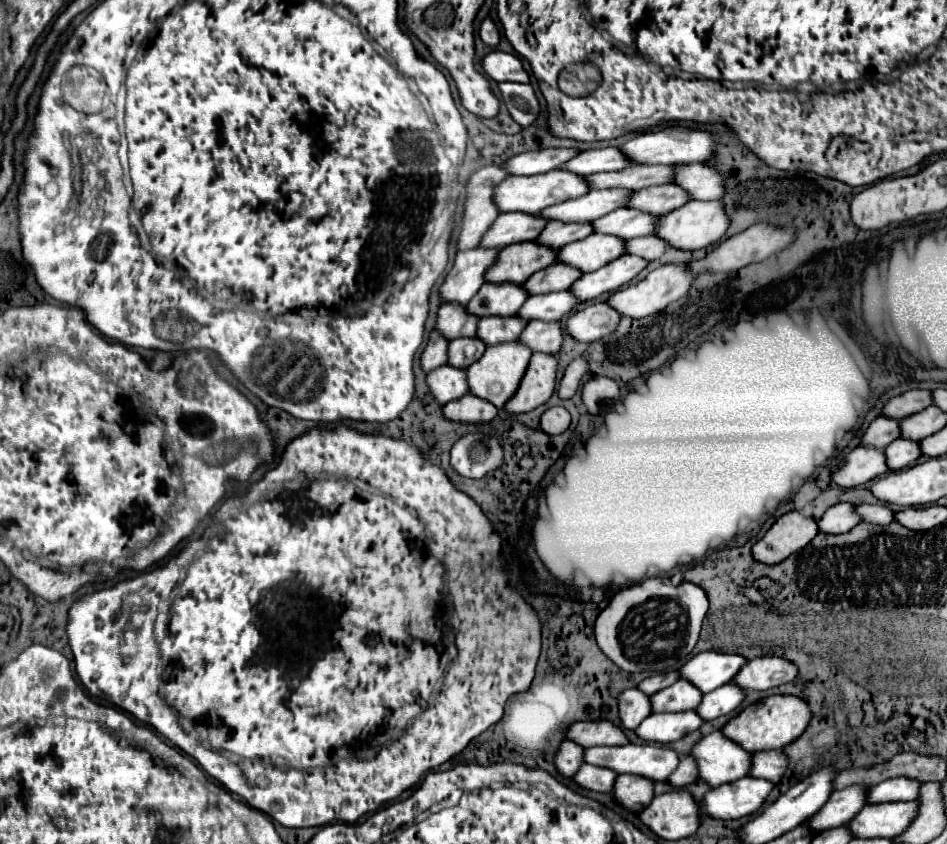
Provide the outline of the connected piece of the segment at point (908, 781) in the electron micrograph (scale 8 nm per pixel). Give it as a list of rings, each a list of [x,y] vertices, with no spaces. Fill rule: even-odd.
[[[896,776],[890,780],[884,780],[876,784],[870,794],[868,802],[872,804],[882,804],[882,802],[900,802],[900,800],[916,800],[920,794],[922,782],[906,776]]]

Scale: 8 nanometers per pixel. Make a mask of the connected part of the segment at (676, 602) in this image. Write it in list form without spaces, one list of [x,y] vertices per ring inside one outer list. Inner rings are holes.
[[[648,578],[640,584],[622,588],[612,596],[610,604],[596,618],[596,642],[600,650],[626,672],[668,672],[668,668],[678,668],[694,650],[706,610],[708,598],[700,586],[692,582],[672,586],[666,578]]]

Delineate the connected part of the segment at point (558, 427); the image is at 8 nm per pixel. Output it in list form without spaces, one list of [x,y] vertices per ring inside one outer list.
[[[562,406],[548,408],[540,418],[540,428],[548,434],[560,434],[570,426],[570,414]]]

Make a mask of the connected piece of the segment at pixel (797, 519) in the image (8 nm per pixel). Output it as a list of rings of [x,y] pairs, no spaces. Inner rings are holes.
[[[798,510],[786,512],[784,516],[780,516],[780,518],[772,524],[772,528],[766,532],[766,536],[752,546],[752,556],[754,556],[756,560],[760,560],[762,564],[778,564],[778,562],[786,560],[792,552],[804,548],[816,534],[818,534],[818,524],[816,524],[816,520],[814,520],[812,516],[804,516],[804,514],[798,512]]]

